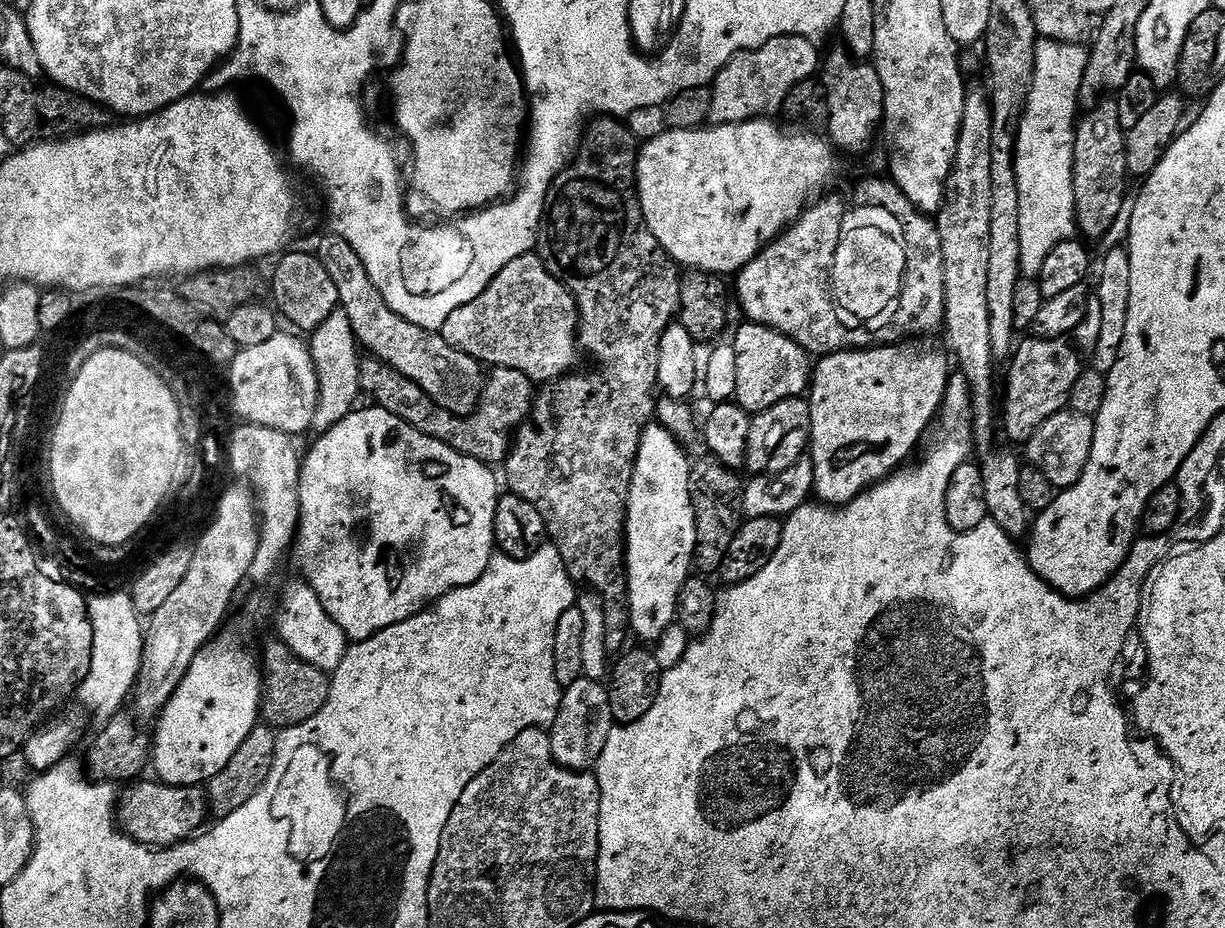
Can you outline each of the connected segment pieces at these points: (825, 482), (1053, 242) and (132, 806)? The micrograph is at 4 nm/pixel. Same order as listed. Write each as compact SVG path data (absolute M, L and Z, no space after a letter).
M916 338L911 342L892 344L888 347L857 347L855 350L833 352L825 355L823 357L825 360L821 364L819 361L815 365L810 385L810 403L812 408L810 421L810 429L812 428L812 455L810 455L810 461L815 468L815 495L820 495L826 503L832 504L831 506L846 505L855 500L861 492L871 489L881 483L889 474L895 473L905 463L903 460L911 454L912 447L923 438L924 431L932 424L932 419L935 416L937 419L944 403L944 395L948 389L948 377L950 375L948 358L950 362L950 356L949 354L947 356L942 349L935 348L931 342L932 340L928 338Z
M1048 44L1041 49L1036 56L1036 69L1034 70L1033 89L1030 90L1029 100L1026 102L1024 115L1018 120L1019 132L1016 134L1016 185L1018 186L1018 194L1020 195L1020 274L1024 278L1039 277L1042 266L1046 262L1046 258L1050 254L1050 250L1054 250L1054 246L1058 246L1063 240L1073 239L1078 232L1078 221L1076 219L1076 198L1074 194L1074 182L1072 181L1072 163L1074 162L1074 142L1076 141L1076 125L1078 123L1078 111L1080 100L1076 89L1070 89L1070 64L1066 60L1056 61L1055 45Z
M156 780L131 785L133 788L128 792L127 831L133 839L149 846L171 846L193 839L205 827L204 819L210 816L205 789L200 786L179 788Z

